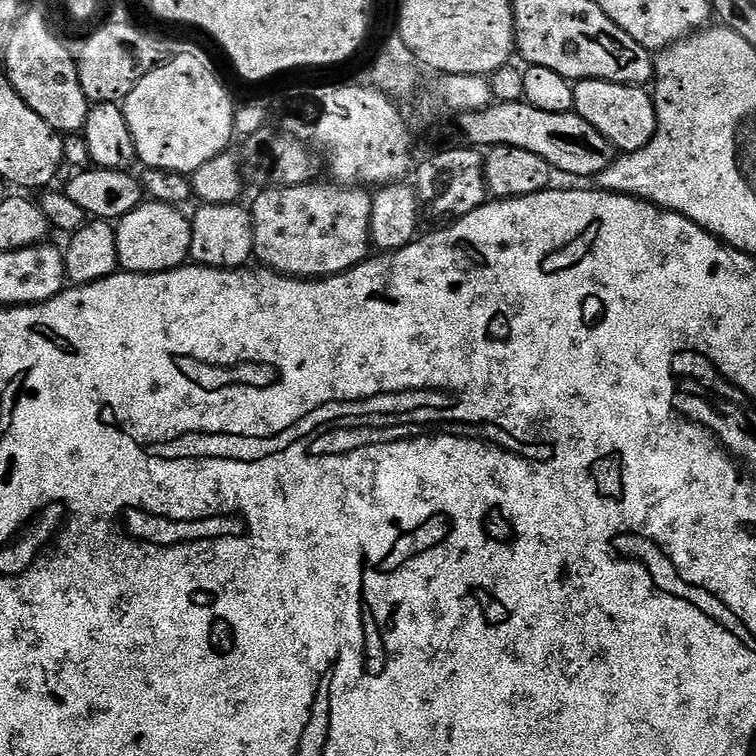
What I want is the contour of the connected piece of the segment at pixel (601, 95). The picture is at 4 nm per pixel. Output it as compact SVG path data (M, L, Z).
M577 80L572 93L574 94L573 109L598 134L602 134L621 153L637 152L645 148L654 138L656 129L656 104L651 95L643 87L631 84L615 84L605 80Z

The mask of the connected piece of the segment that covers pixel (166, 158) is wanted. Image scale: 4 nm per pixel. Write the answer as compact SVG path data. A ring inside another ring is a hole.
M180 52L176 57L165 59L156 65L151 72L146 73L138 83L134 86L134 90L130 90L130 94L122 101L124 117L126 118L126 126L130 126L130 134L134 138L134 146L136 147L137 161L144 168L161 168L162 170L170 170L171 172L183 172L185 174L194 173L200 166L206 164L216 155L222 155L229 151L228 143L234 140L234 129L236 127L236 109L237 105L232 104L232 96L228 93L226 85L220 81L220 76L216 73L216 68L212 65L212 60L208 56L203 56L200 52Z

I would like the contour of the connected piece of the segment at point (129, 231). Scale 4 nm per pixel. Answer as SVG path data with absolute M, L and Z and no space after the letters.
M141 202L115 225L120 268L125 272L169 272L189 259L192 221L175 204Z

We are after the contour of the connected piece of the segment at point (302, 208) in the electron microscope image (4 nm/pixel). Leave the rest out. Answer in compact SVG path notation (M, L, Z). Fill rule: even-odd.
M320 183L268 186L250 204L254 226L252 250L263 267L271 268L281 276L318 280L348 272L369 259L373 193L364 186Z

